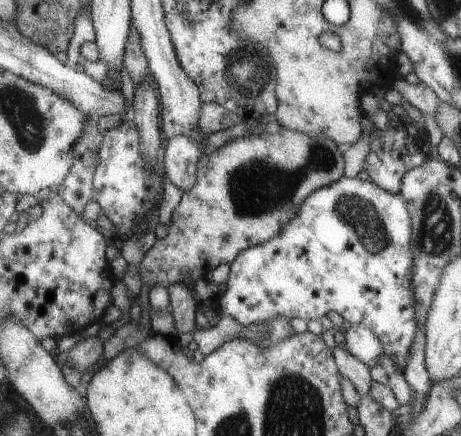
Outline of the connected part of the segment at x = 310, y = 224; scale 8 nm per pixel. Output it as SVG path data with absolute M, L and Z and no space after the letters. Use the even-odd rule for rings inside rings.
M344 176L341 180L330 184L328 187L317 189L299 207L298 213L283 225L283 228L274 234L269 240L243 250L230 266L230 279L226 286L226 291L218 300L218 308L222 315L235 317L242 325L249 326L257 321L269 321L279 317L302 318L303 320L319 320L327 312L335 311L342 315L342 318L351 324L365 325L378 334L384 344L385 355L396 362L397 368L402 372L406 369L407 361L410 360L414 342L418 336L418 330L423 329L423 324L418 320L417 307L414 305L414 286L413 286L413 218L410 215L409 206L406 198L397 193L385 190L377 186L372 179L361 180L358 177Z

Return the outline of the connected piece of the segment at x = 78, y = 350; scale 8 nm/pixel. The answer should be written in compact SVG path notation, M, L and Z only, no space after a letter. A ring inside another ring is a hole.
M98 334L95 337L83 339L69 352L56 352L57 361L61 367L68 364L83 373L103 356L103 346L105 346L103 342Z

